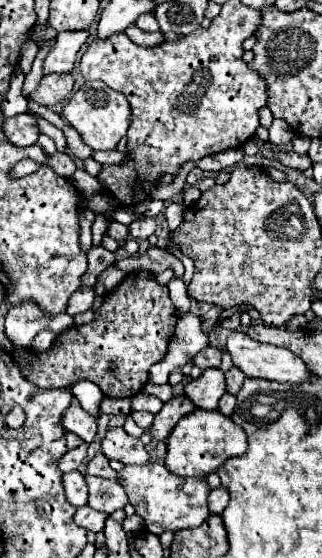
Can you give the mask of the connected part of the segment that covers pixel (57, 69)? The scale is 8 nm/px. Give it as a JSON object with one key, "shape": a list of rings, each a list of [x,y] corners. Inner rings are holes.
{"shape":[[[88,29],[82,31],[62,31],[56,37],[54,49],[44,59],[44,75],[50,73],[70,73],[80,47],[88,39]]]}

